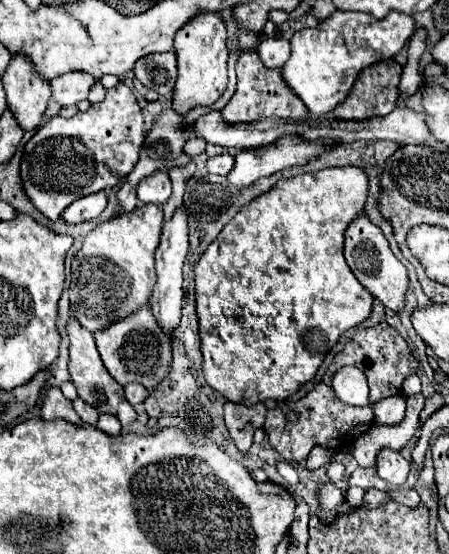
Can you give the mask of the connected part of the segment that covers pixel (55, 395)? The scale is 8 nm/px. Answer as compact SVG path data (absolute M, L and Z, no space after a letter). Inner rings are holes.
M59 388L47 390L47 394L43 398L41 418L43 420L65 420L65 422L71 422L71 424L81 424L81 418L77 416L71 402L61 394Z

